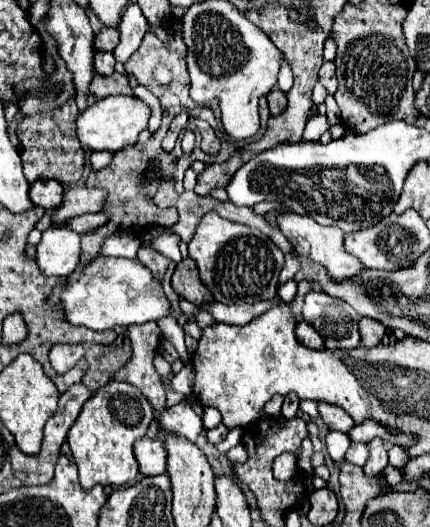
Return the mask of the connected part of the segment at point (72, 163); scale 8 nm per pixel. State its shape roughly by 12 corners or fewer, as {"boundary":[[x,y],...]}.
{"boundary":[[75,99],[27,115],[17,135],[29,183],[77,183],[87,157]]}

